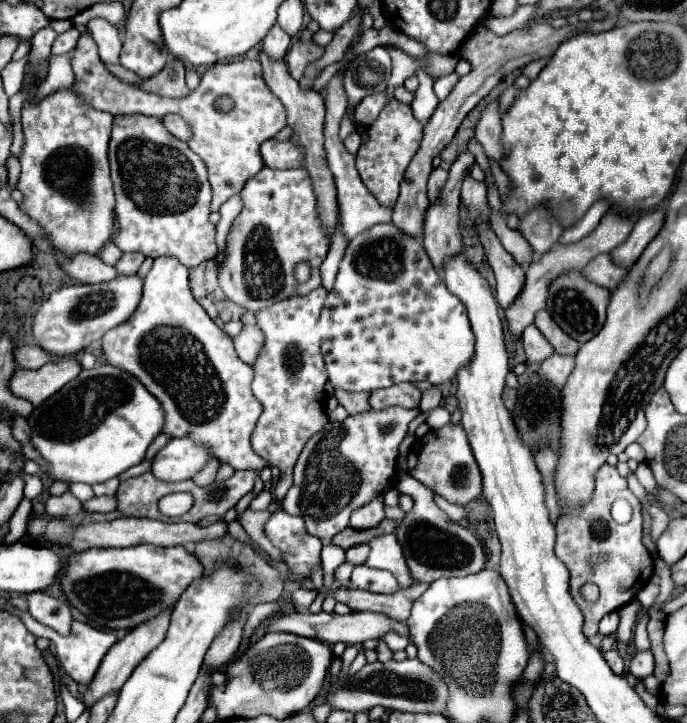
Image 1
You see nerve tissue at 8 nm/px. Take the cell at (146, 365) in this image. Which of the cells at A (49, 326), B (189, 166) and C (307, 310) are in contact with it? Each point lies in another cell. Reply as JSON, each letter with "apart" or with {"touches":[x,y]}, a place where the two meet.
{"A":{"touches":[129,317]},"B":{"touches":[175,258]},"C":{"touches":[255,420]}}

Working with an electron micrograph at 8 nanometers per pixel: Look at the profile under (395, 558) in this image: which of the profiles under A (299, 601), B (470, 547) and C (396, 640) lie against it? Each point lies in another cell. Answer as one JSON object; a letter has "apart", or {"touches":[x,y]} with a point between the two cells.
{"A":"apart","B":{"touches":[404,557]},"C":"apart"}

